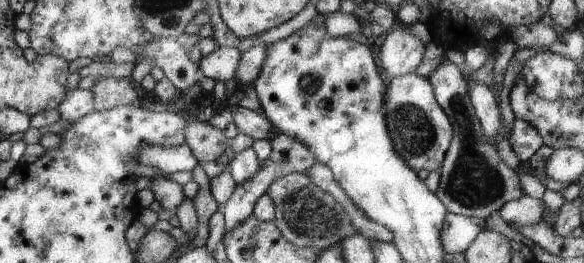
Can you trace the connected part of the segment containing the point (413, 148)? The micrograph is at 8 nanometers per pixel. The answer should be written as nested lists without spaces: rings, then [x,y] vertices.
[[[416,72],[393,77],[384,98],[384,113],[395,150],[413,170],[418,172],[425,168],[431,172],[441,168],[453,140],[453,131],[449,117],[436,101],[427,77]]]

